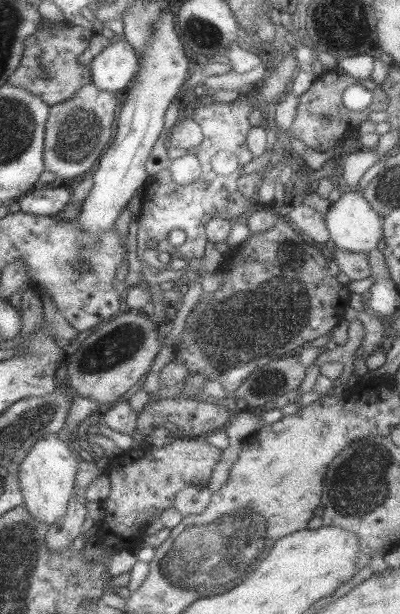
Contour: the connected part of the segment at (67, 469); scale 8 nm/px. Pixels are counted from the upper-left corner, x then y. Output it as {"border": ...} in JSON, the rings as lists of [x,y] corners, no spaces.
{"border":[[[60,434],[50,435],[34,446],[26,461],[22,463],[21,480],[26,496],[25,503],[28,504],[28,510],[36,516],[36,520],[54,525],[68,514],[78,488],[79,473],[80,457],[74,455],[70,444]]]}

